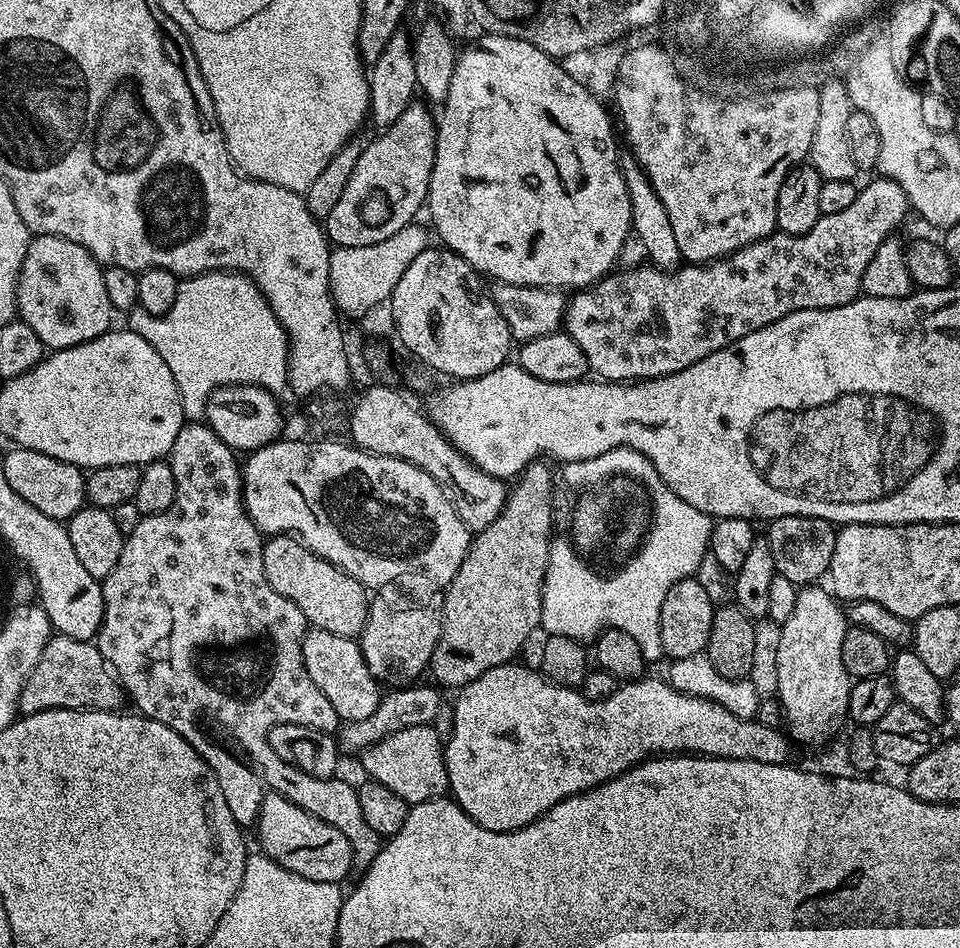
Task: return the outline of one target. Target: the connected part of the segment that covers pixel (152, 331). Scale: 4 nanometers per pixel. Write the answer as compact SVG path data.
M217 270L181 279L178 298L174 298L174 306L170 306L166 314L155 316L137 306L127 313L126 320L127 327L146 338L146 342L162 354L162 362L170 366L184 415L189 421L205 419L208 400L216 388L231 384L257 384L273 394L279 393L279 388L288 388L288 335L256 283L242 272Z

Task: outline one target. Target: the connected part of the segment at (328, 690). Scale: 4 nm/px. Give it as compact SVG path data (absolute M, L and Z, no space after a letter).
M312 628L304 634L302 658L306 662L306 674L310 674L310 678L314 678L314 686L318 686L318 690L326 694L326 699L330 701L330 706L334 706L341 721L370 718L370 714L378 710L382 688L376 685L376 680L368 669L369 657L365 656L353 637Z

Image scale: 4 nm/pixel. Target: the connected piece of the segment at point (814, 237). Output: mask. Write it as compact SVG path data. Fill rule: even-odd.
M875 178L869 182L865 188L861 187L856 193L853 204L846 206L846 210L838 210L838 214L823 214L818 222L814 222L814 230L806 230L806 234L801 236L791 236L782 231L775 231L772 235L762 238L753 244L747 244L745 248L739 248L737 252L732 252L729 256L722 256L719 260L709 260L706 264L685 263L674 272L665 272L655 266L641 266L639 268L625 268L623 270L613 271L602 280L597 280L590 288L577 291L576 296L567 301L564 309L563 327L568 335L582 346L582 354L586 354L586 362L589 369L599 379L605 382L639 382L641 380L652 380L656 376L669 376L678 370L686 370L686 366L694 366L694 362L702 362L710 354L722 350L727 344L733 344L738 338L758 330L762 326L770 326L778 322L791 312L798 310L810 310L811 308L833 308L849 304L850 301L857 299L860 292L860 283L862 274L866 274L866 266L870 266L870 258L874 258L874 250L882 246L895 232L896 227L910 216L910 205L908 195L904 193L902 186L893 180Z

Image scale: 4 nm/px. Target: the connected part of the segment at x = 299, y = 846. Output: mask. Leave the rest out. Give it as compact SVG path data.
M265 795L254 831L260 839L259 851L263 855L302 878L310 878L310 882L340 884L347 878L348 872L353 871L352 843L346 838L346 834L330 826L330 822L322 822L322 818L299 808L285 796Z

